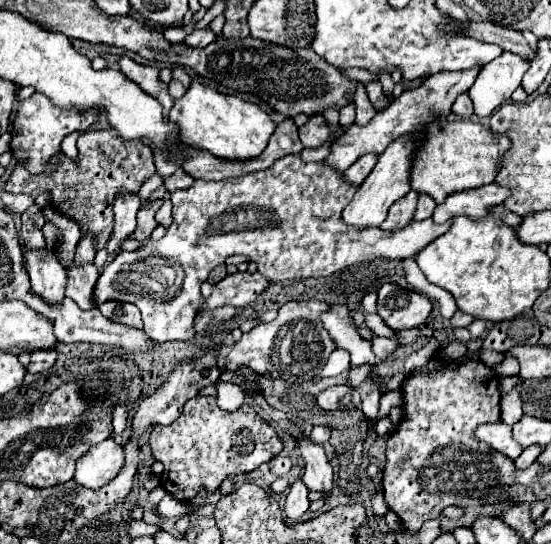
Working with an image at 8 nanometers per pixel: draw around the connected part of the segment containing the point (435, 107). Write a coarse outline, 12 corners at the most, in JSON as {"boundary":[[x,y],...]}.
{"boundary":[[480,66],[428,76],[366,126],[350,126],[324,164],[336,172],[418,124],[446,120]]}

